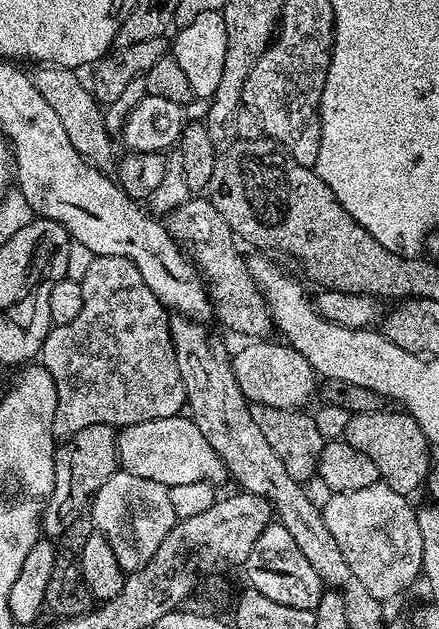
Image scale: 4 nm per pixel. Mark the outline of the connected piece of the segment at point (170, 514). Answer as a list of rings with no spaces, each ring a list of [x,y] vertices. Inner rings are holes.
[[[121,470],[110,476],[106,485],[92,496],[90,518],[95,530],[110,541],[110,547],[118,557],[118,565],[125,573],[145,567],[154,553],[158,553],[158,545],[166,541],[166,533],[170,533],[178,521],[174,505],[170,505],[168,488],[158,481],[146,481],[146,477],[134,477]]]

